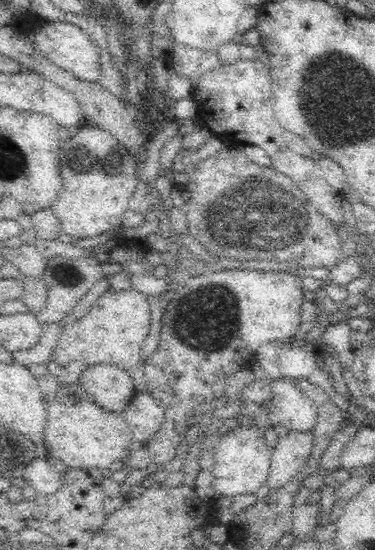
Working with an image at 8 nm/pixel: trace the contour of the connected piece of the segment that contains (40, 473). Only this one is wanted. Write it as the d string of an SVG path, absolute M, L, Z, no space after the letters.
M40 456L25 467L22 479L40 496L58 493L63 484L63 474L56 471L50 459Z

